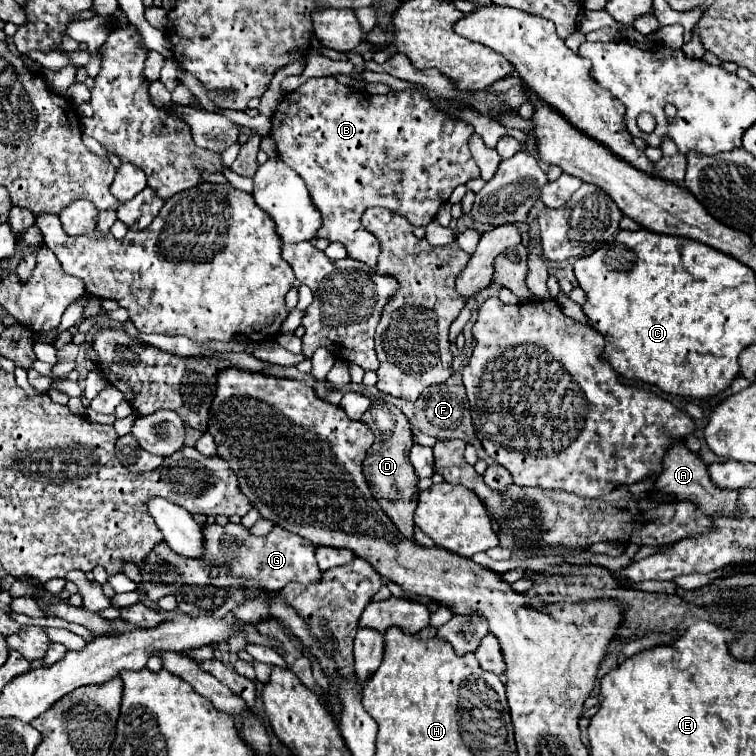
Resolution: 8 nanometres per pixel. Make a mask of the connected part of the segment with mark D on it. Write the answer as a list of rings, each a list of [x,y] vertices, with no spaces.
[[[373,403],[361,417],[365,425],[371,427],[375,433],[375,445],[367,451],[367,457],[363,459],[363,475],[369,483],[371,493],[375,495],[381,509],[387,513],[387,517],[397,525],[397,529],[413,539],[413,511],[417,507],[417,481],[411,463],[409,463],[409,449],[413,445],[411,437],[411,425],[403,411],[399,411],[391,403]]]

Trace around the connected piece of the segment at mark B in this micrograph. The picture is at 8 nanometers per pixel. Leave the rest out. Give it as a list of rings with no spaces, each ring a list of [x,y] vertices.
[[[332,76],[310,78],[283,97],[271,123],[273,127],[269,135],[277,143],[279,159],[305,181],[309,195],[321,213],[321,227],[317,237],[343,243],[349,257],[371,267],[377,265],[379,241],[375,235],[363,229],[361,215],[365,209],[387,207],[405,217],[415,227],[429,225],[457,185],[479,177],[479,167],[475,165],[467,147],[467,139],[473,133],[473,127],[465,121],[451,119],[443,111],[437,111],[417,91],[371,95],[341,85]]]

